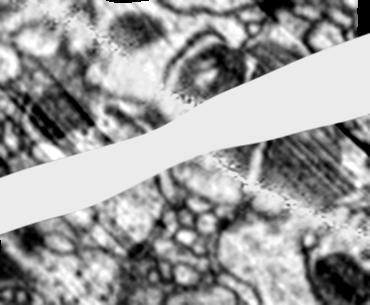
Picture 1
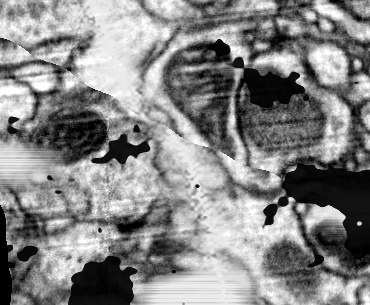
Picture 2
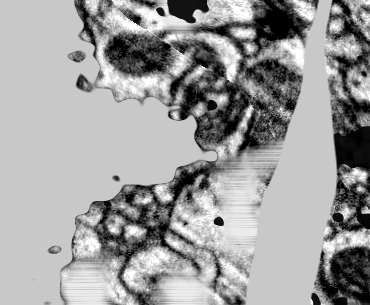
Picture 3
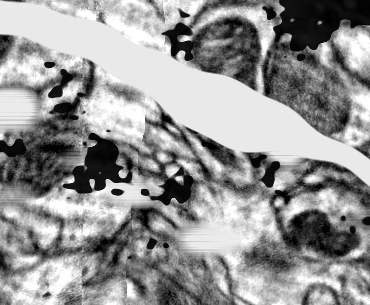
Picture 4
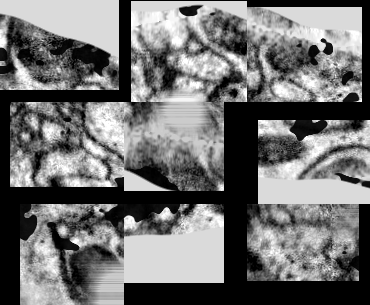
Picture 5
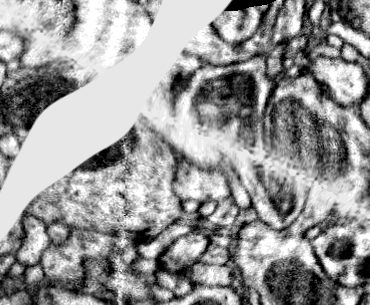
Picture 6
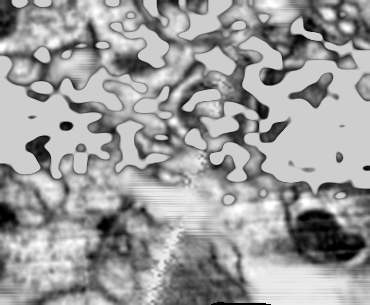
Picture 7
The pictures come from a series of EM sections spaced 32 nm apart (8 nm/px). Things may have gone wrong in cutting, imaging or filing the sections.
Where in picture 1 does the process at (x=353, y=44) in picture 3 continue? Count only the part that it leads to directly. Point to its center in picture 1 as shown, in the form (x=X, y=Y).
(x=312, y=14)

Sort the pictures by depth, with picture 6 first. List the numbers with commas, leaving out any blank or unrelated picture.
6, 2, 4, 7, 1, 5, 3

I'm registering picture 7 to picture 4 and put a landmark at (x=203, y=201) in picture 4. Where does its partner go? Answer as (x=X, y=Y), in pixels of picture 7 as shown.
(x=210, y=195)

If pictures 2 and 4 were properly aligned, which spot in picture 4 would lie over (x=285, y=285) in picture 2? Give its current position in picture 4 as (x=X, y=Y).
(x=262, y=282)

